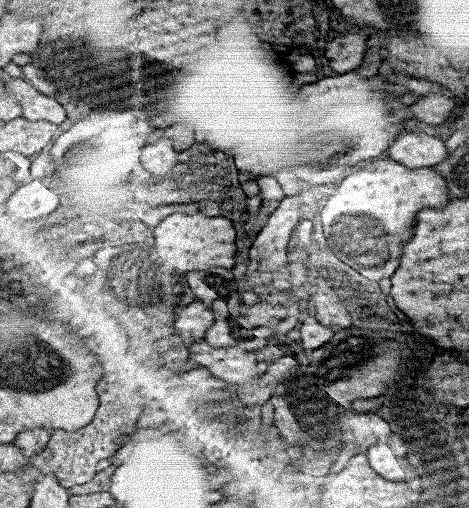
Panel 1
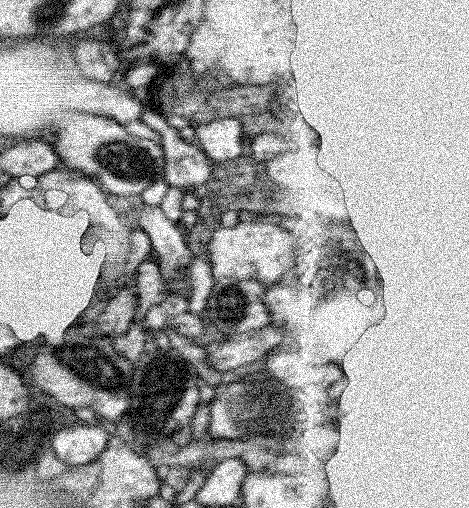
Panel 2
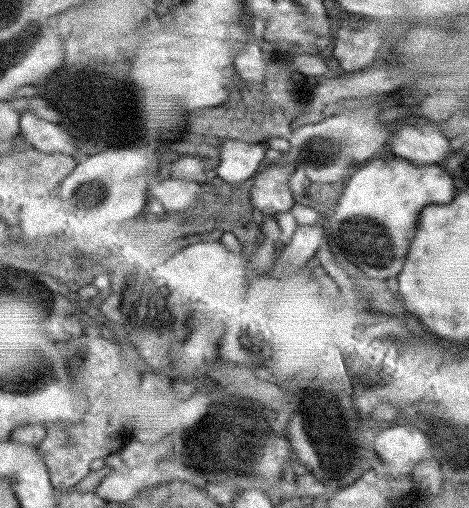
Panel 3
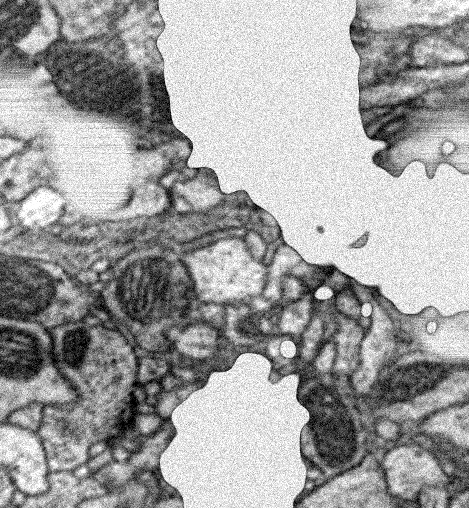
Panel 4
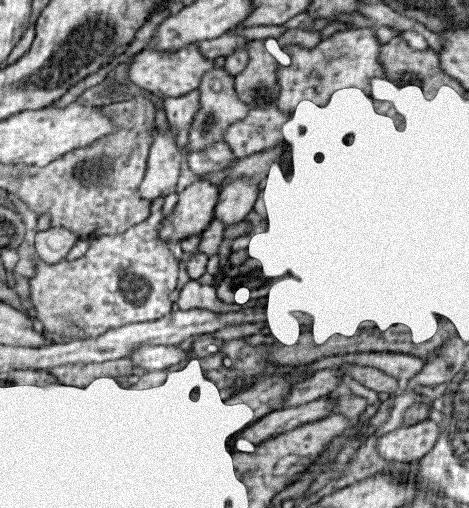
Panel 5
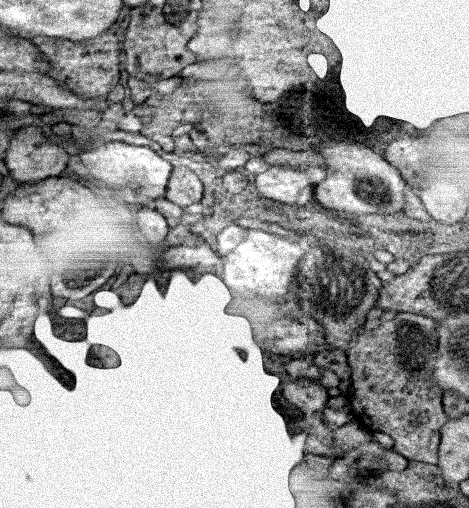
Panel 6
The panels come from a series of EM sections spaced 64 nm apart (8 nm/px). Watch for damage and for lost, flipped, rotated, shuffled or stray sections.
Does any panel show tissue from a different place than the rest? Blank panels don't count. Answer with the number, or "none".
5

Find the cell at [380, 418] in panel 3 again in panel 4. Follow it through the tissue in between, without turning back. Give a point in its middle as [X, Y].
[390, 430]

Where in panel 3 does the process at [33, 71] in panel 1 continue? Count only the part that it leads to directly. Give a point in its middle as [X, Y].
[40, 108]

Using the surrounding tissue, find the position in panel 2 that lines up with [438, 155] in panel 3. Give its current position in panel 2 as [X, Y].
[12, 167]

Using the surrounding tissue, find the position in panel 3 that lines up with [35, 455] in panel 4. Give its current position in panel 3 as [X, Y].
[37, 470]

